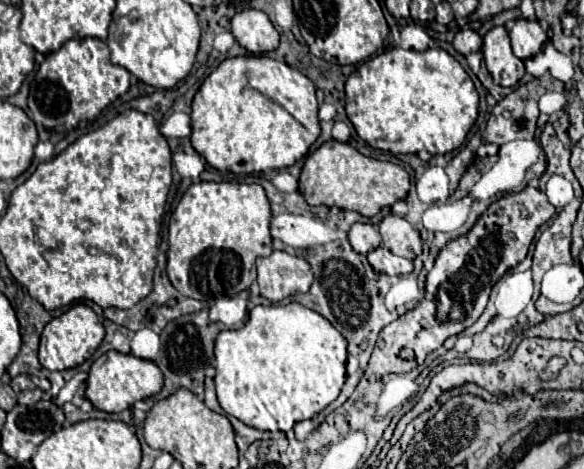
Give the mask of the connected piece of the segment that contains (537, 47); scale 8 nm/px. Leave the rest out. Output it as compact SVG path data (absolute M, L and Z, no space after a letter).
M516 20L512 30L510 30L510 40L512 40L512 50L520 60L532 58L538 52L542 52L542 48L548 42L546 32L540 28L538 22L530 22L530 20Z

